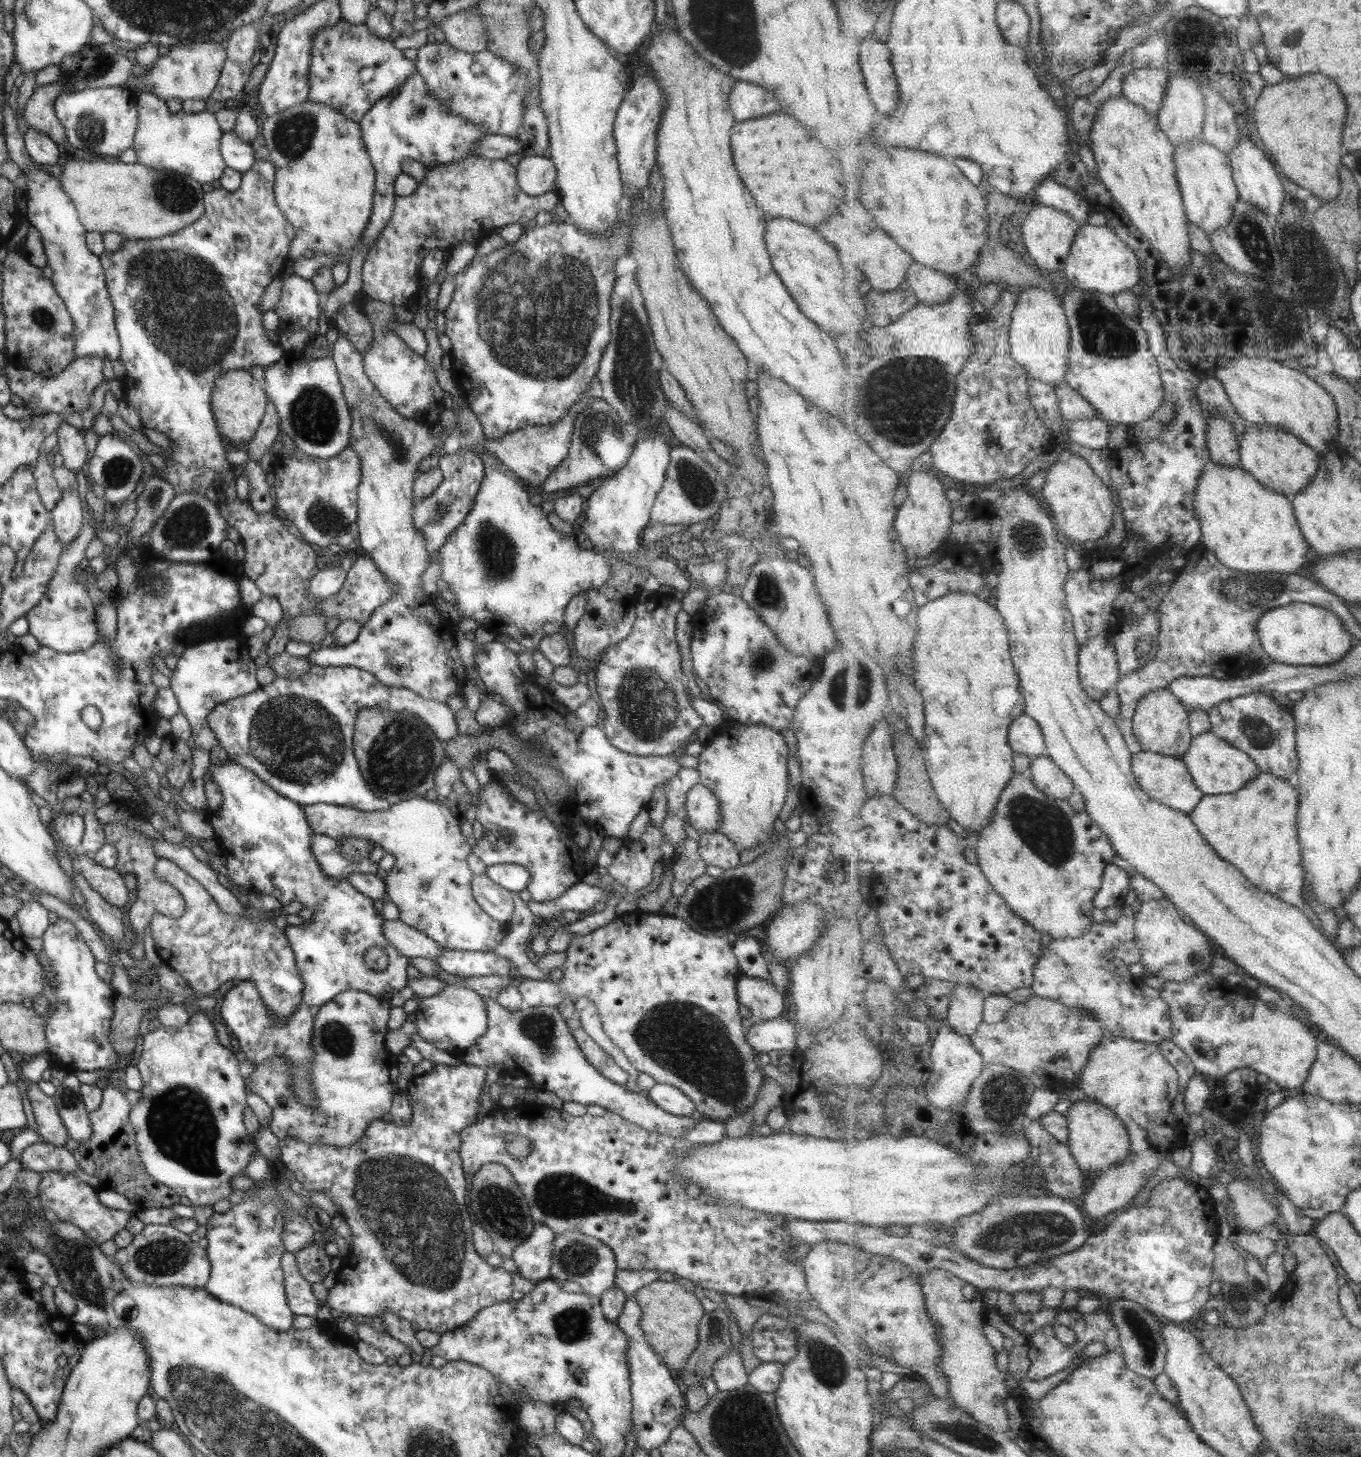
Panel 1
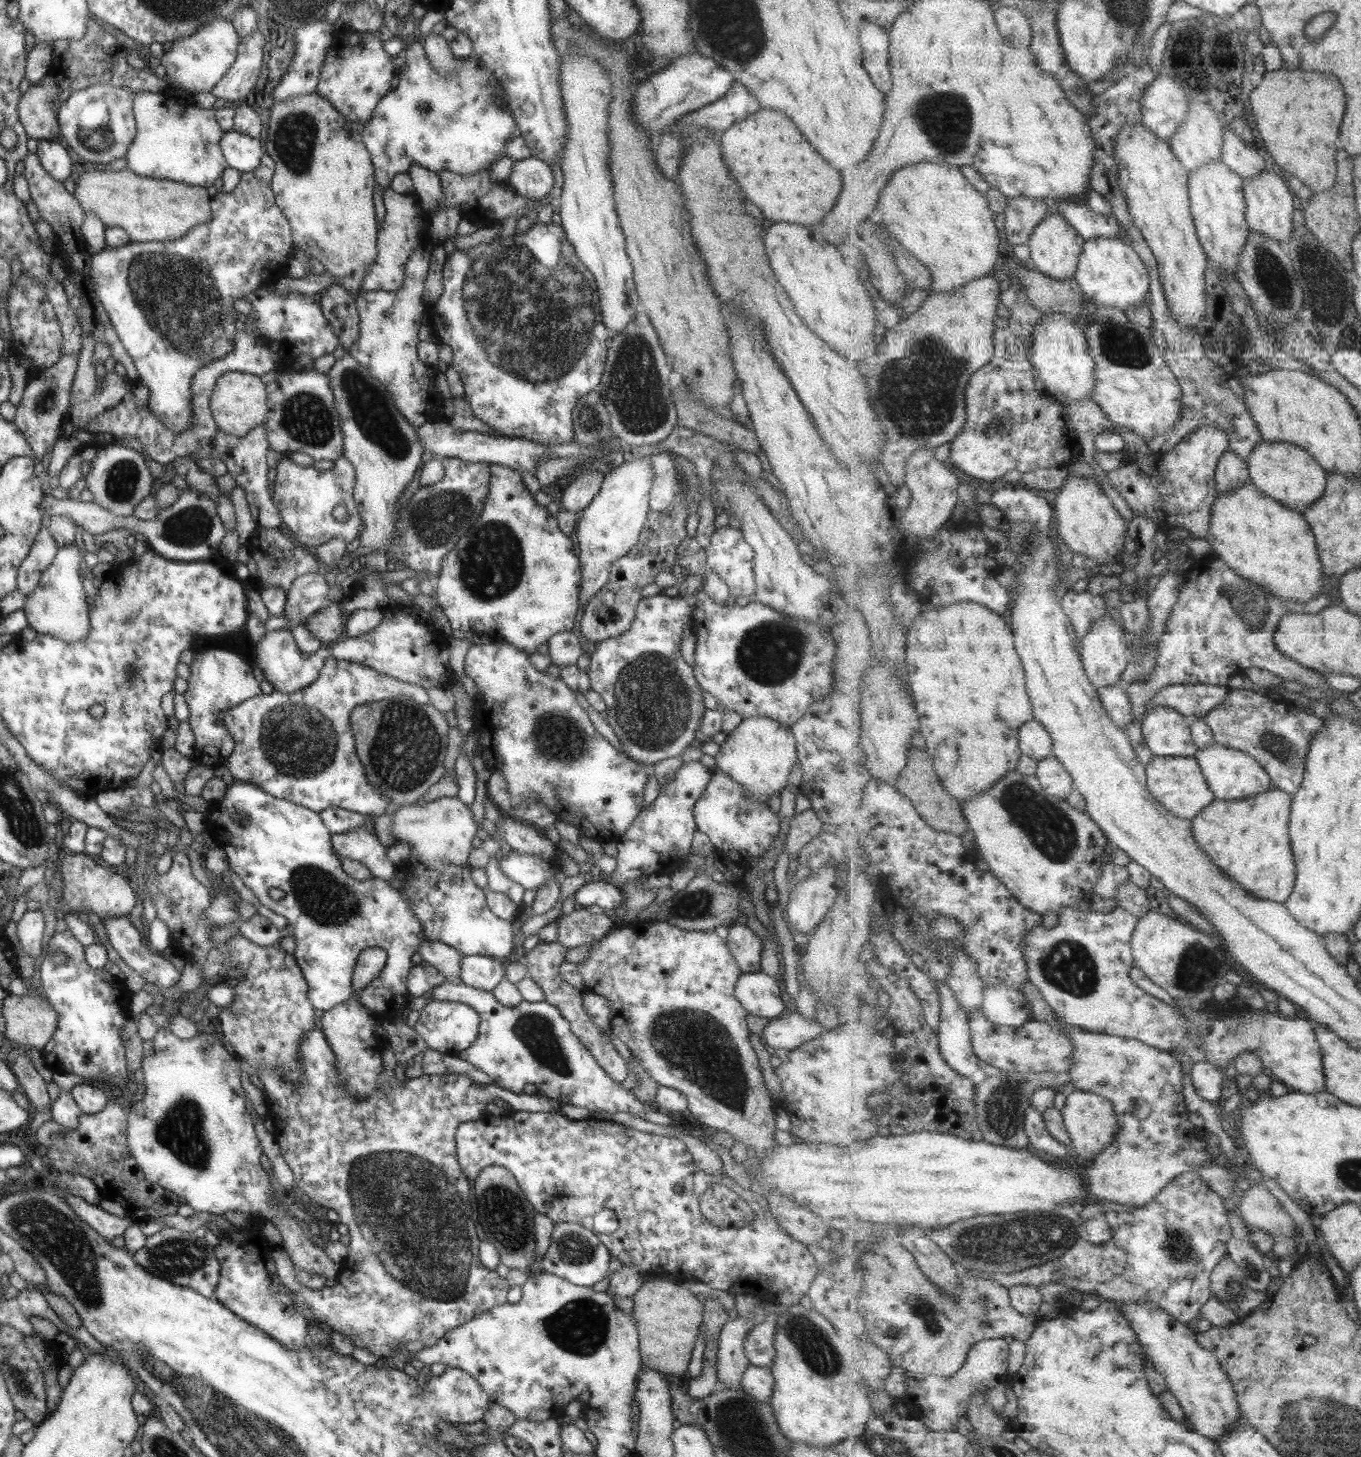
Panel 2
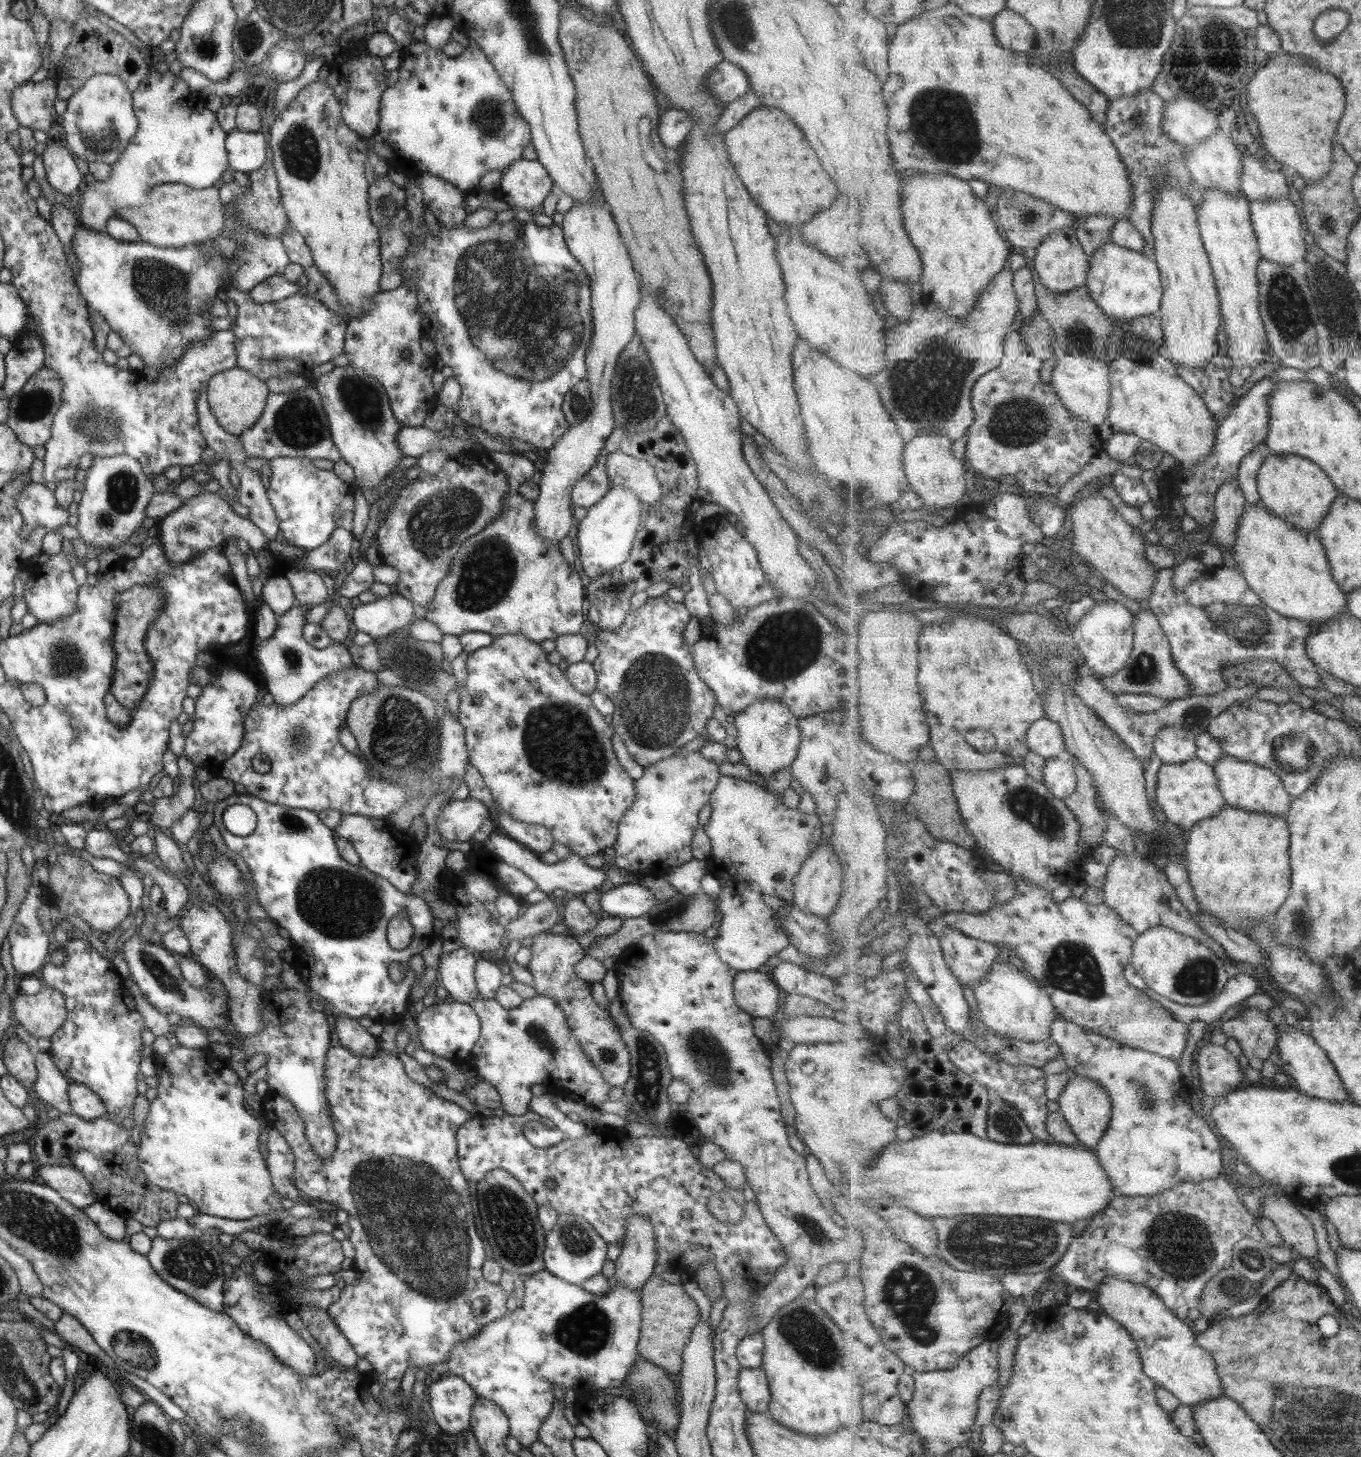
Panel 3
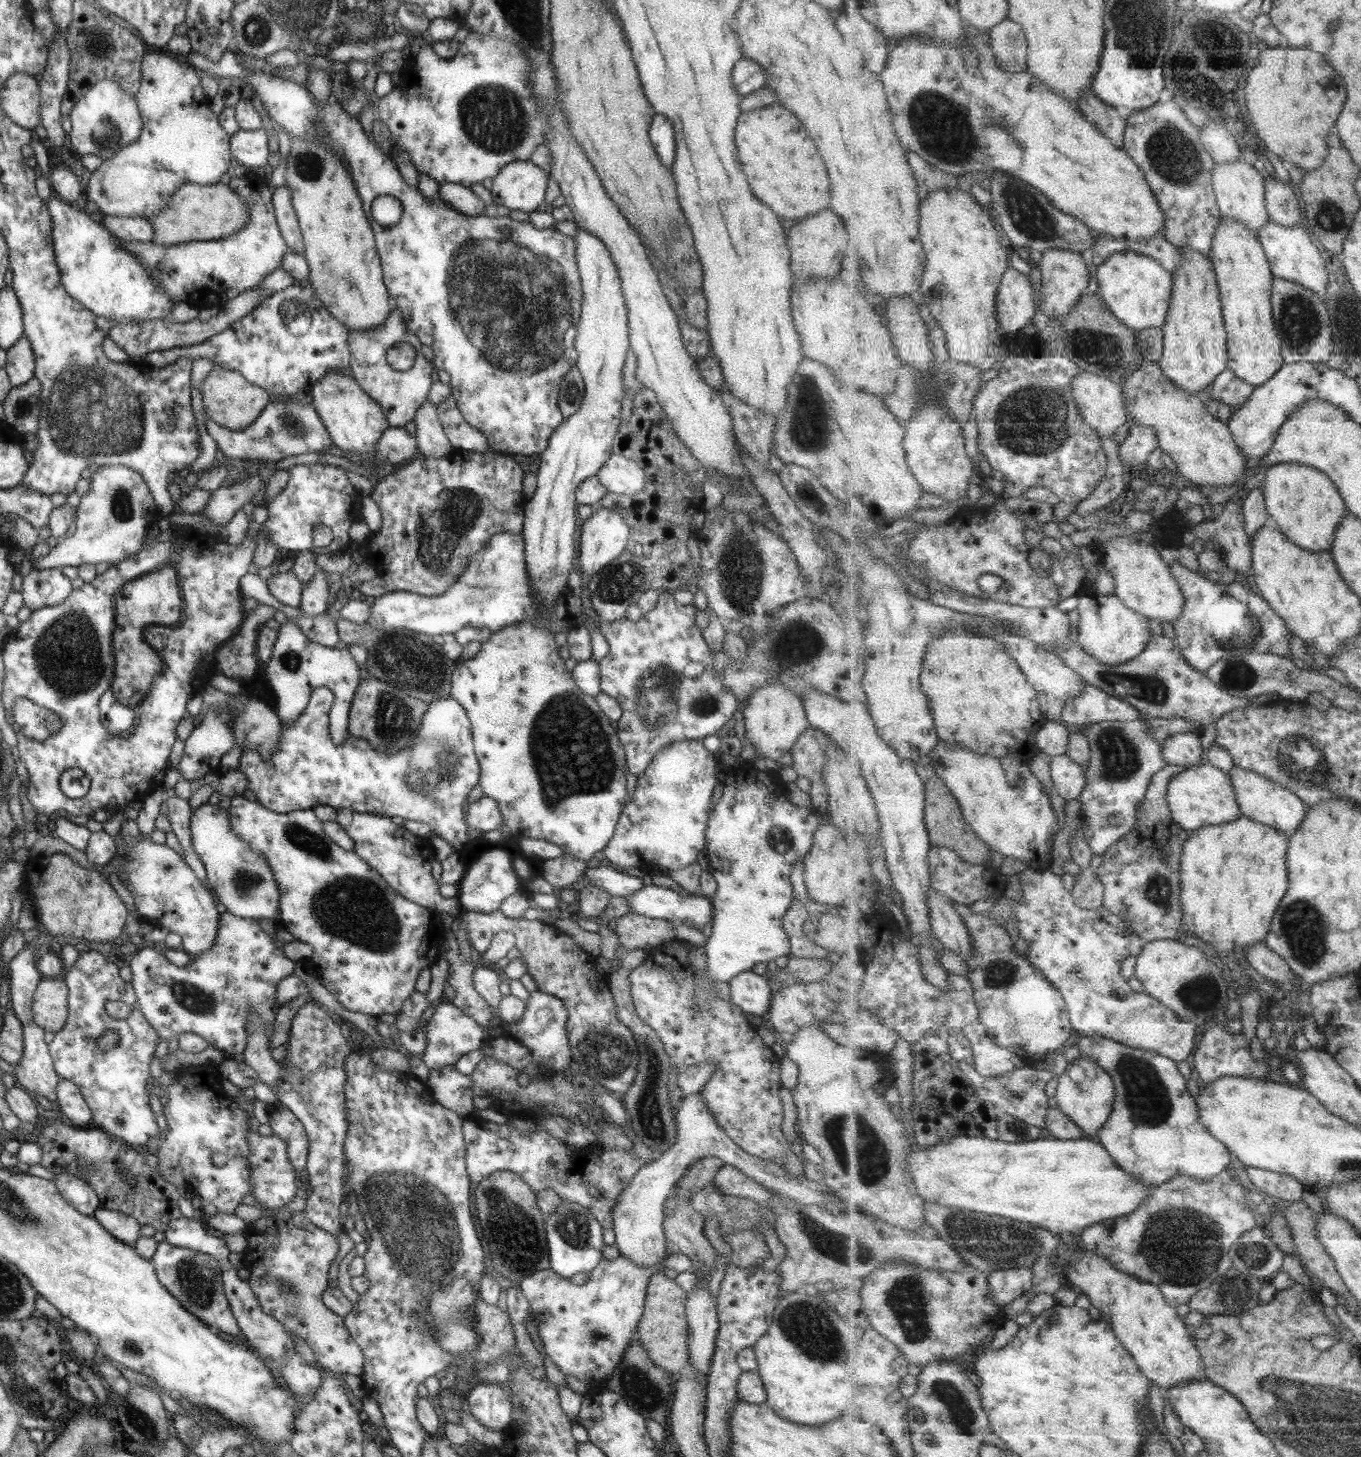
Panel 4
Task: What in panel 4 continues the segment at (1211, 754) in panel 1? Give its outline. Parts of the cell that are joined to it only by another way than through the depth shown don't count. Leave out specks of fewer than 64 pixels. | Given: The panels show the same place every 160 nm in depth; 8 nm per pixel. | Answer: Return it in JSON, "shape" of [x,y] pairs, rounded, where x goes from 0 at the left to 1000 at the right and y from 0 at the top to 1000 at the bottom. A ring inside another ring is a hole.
{"shape":[[[909,526],[906,526],[903,531],[908,542],[908,547],[911,549],[913,560],[927,564],[927,566],[935,567],[946,574],[946,576],[953,572],[953,570],[956,568],[959,561],[961,561],[962,556],[965,556],[964,553],[960,552],[955,546],[944,541],[942,538],[935,536],[929,532]]]}

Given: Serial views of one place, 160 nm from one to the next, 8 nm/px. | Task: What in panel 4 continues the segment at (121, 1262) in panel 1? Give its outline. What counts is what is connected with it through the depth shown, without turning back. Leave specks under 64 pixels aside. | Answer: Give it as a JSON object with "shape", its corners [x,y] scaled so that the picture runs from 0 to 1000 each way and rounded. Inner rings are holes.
{"shape":[[[120,851],[115,854],[110,865],[117,881],[133,895],[136,900],[143,903],[154,911],[158,911],[168,917],[176,916],[175,909],[165,889],[162,869],[156,862],[144,858],[128,856]]]}

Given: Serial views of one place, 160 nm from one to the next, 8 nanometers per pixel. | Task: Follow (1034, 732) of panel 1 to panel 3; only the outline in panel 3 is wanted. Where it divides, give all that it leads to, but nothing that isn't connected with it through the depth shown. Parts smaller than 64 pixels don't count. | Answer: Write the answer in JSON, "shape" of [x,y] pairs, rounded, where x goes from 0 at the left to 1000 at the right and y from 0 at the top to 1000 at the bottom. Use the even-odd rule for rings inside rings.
{"shape":[[[766,493],[755,501],[755,513],[757,516],[761,516],[769,521],[778,519],[784,515],[782,502],[778,496]]]}

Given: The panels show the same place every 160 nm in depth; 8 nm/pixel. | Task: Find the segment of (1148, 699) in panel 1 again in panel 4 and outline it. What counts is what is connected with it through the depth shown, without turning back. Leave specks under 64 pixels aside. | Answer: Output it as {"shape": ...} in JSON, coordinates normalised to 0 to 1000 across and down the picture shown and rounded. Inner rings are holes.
{"shape":[[[865,503],[857,506],[855,509],[855,518],[859,524],[864,524],[871,527],[882,526],[884,512],[881,508],[881,503]]]}

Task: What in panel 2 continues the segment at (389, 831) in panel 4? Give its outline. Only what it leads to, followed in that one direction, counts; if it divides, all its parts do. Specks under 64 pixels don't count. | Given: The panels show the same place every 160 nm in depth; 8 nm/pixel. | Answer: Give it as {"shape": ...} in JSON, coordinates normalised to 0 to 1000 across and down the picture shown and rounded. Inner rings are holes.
{"shape":[[[262,567],[262,569],[253,572],[243,573],[243,583],[248,589],[260,590],[277,603],[286,605],[290,603],[292,597],[284,590],[284,581],[282,582],[274,571],[274,567]]]}

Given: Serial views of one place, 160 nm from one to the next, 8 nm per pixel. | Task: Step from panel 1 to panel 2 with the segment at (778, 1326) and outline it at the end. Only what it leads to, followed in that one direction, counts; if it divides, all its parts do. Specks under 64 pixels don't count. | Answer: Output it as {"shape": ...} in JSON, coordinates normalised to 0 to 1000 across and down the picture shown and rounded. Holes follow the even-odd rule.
{"shape":[[[559,906],[549,914],[546,927],[550,937],[566,939],[569,930],[569,927],[568,927],[569,914],[568,906]]]}

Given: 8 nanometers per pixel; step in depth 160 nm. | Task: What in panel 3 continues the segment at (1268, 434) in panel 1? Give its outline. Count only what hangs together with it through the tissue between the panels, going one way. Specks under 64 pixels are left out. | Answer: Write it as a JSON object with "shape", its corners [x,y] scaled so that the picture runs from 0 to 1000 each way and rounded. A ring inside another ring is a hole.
{"shape":[[[951,312],[931,314],[925,323],[924,337],[927,345],[933,351],[953,362],[966,366],[985,340],[982,332],[971,322],[971,320],[963,317],[961,314]]]}

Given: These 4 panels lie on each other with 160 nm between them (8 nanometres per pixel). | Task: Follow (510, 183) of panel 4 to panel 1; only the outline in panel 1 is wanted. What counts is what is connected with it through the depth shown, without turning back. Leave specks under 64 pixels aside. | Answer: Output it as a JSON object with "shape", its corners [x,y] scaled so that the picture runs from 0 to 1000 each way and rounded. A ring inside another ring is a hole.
{"shape":[[[399,106],[384,107],[379,113],[381,129],[389,135],[394,135],[407,129],[409,115]]]}

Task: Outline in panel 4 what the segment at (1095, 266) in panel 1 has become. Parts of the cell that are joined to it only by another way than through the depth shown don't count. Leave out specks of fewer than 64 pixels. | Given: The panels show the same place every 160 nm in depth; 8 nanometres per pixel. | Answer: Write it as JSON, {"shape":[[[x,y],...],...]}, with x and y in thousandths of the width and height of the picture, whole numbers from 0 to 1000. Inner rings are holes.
{"shape":[[[821,172],[807,184],[807,201],[822,220],[830,225],[834,227],[855,225],[861,209],[862,190],[850,178],[835,172]]]}

